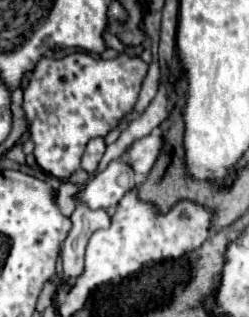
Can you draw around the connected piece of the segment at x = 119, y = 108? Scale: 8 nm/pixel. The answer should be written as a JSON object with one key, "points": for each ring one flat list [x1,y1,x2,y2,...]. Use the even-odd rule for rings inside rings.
{"points":[[71,53,63,59,53,57,41,59,33,75,29,77,29,85,23,91,23,111,29,123,31,141,35,143,33,155,37,163,43,167,43,171,51,173,53,177,67,179,79,167,87,141,99,135,105,137,111,129,117,127,119,119,131,111,131,107,137,101,145,75,147,75,147,63,143,63,137,57,131,59,125,53,121,53,117,59,111,61,95,59,89,53]]}

